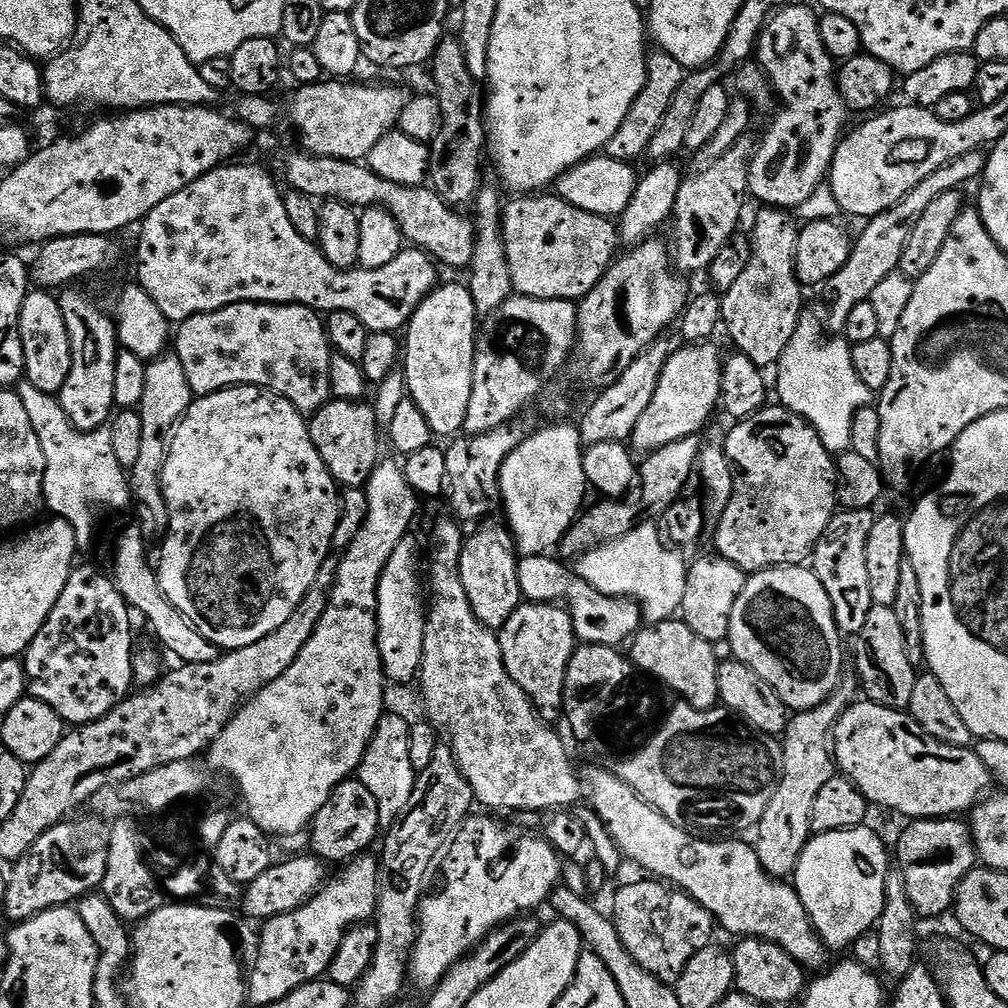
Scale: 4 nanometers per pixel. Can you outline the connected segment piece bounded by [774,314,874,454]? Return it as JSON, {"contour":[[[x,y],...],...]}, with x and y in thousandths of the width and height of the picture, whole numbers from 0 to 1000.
{"contour":[[[795,313],[792,323],[788,327],[788,335],[784,335],[780,347],[774,352],[769,362],[770,381],[768,377],[768,389],[774,392],[773,400],[779,405],[783,405],[788,411],[792,411],[812,431],[815,442],[826,450],[840,448],[844,445],[843,423],[847,411],[851,407],[862,404],[866,400],[867,390],[860,385],[851,375],[851,370],[847,367],[845,358],[845,342],[836,335],[830,337],[817,337],[816,329],[819,329],[818,322],[810,313]]]}

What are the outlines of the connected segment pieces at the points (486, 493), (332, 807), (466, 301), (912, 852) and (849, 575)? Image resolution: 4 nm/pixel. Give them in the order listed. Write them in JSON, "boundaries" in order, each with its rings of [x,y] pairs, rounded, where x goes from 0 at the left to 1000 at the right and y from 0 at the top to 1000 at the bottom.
{"boundaries":[[[[516,419],[499,421],[482,431],[473,433],[457,432],[443,441],[440,453],[442,454],[442,497],[448,505],[447,511],[453,517],[472,516],[476,518],[485,511],[488,499],[494,496],[494,481],[496,478],[496,467],[498,458],[511,444],[519,438],[522,426]]],[[[354,772],[340,774],[323,792],[323,800],[315,804],[315,808],[308,818],[310,825],[309,848],[316,849],[322,855],[330,853],[333,859],[362,848],[369,836],[374,836],[379,822],[376,817],[375,796],[367,788],[363,780]]],[[[459,281],[439,282],[429,287],[428,292],[417,301],[415,308],[403,322],[405,334],[400,334],[399,337],[399,368],[401,377],[405,380],[404,392],[415,403],[415,407],[423,411],[423,419],[427,419],[430,434],[448,435],[460,429],[462,407],[466,403],[474,314],[470,296]]],[[[952,812],[905,813],[887,837],[887,853],[893,856],[891,868],[903,887],[910,910],[933,908],[948,895],[948,884],[958,867],[969,860],[964,822]]],[[[865,504],[830,507],[804,553],[806,566],[812,577],[819,581],[819,589],[823,589],[827,617],[834,628],[842,633],[853,630],[866,601],[863,593],[863,572],[859,565],[859,534],[863,534],[863,522],[867,522],[869,514],[870,509]]]]}

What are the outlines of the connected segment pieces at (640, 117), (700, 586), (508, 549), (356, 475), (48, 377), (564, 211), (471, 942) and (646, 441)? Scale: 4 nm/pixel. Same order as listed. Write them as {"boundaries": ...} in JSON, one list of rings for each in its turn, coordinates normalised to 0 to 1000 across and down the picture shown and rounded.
{"boundaries":[[[[658,50],[643,52],[643,76],[637,85],[637,93],[629,97],[629,105],[625,105],[625,113],[617,117],[617,125],[613,125],[613,130],[609,132],[609,137],[605,137],[601,154],[610,159],[621,159],[631,161],[634,155],[643,155],[645,141],[649,141],[649,133],[653,133],[653,125],[657,125],[657,117],[661,117],[661,109],[665,109],[665,101],[669,98],[669,93],[673,90],[673,85],[677,85],[681,69],[671,59]]],[[[712,550],[705,551],[694,552],[683,560],[681,589],[677,592],[675,607],[679,619],[685,621],[692,633],[707,641],[714,641],[722,634],[724,609],[728,609],[728,597],[732,597],[732,589],[736,589],[742,571],[732,562],[728,562],[728,558]]],[[[484,514],[475,521],[472,529],[465,531],[458,542],[458,554],[456,555],[456,568],[458,569],[458,581],[462,585],[462,593],[466,593],[466,605],[470,605],[470,613],[482,623],[495,625],[506,617],[506,609],[514,605],[518,598],[516,582],[514,581],[514,562],[516,556],[510,543],[510,537],[503,519],[496,520],[489,514]]],[[[330,395],[308,414],[306,430],[334,481],[360,485],[367,470],[378,459],[379,426],[373,417],[373,406],[368,400]]],[[[29,289],[26,300],[22,300],[20,334],[22,347],[26,351],[24,371],[27,380],[38,383],[38,387],[46,391],[56,393],[62,387],[62,383],[65,383],[65,375],[69,375],[71,348],[65,327],[65,315],[62,315],[60,299],[51,289]]],[[[520,192],[499,203],[498,228],[508,284],[515,293],[531,298],[574,300],[612,257],[615,231],[604,215],[573,208],[557,194],[540,193],[544,192]]],[[[473,808],[465,809],[452,823],[451,829],[448,830],[446,836],[441,840],[438,846],[438,852],[435,857],[435,865],[437,861],[437,874],[433,877],[433,882],[426,884],[418,889],[417,900],[415,902],[415,924],[413,927],[413,937],[409,939],[409,955],[407,957],[407,972],[408,975],[422,976],[425,982],[432,980],[433,975],[437,973],[443,964],[447,962],[453,952],[464,947],[477,933],[483,931],[496,917],[500,917],[503,913],[511,913],[512,910],[521,907],[531,906],[532,900],[536,896],[543,894],[547,890],[548,885],[557,876],[558,873],[558,853],[557,850],[548,842],[543,833],[535,828],[527,829],[524,825],[511,825],[508,821],[499,821],[496,817],[491,817],[484,810],[472,810]]],[[[706,339],[683,341],[679,345],[672,344],[663,354],[657,375],[653,375],[653,387],[649,387],[649,395],[645,395],[641,411],[633,415],[633,423],[629,423],[625,434],[626,443],[632,449],[652,448],[665,438],[697,430],[705,418],[702,416],[705,415],[706,408],[711,408],[716,387],[718,359],[716,349],[708,342]]]]}

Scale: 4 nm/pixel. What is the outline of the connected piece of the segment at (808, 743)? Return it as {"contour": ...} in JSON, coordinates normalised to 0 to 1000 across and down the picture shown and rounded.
{"contour":[[[834,674],[832,681],[812,700],[789,707],[778,725],[778,768],[768,784],[768,792],[764,792],[764,800],[760,800],[760,808],[756,808],[754,816],[748,821],[748,840],[752,855],[756,855],[758,862],[768,870],[782,871],[789,866],[796,851],[796,843],[807,828],[804,808],[808,808],[808,792],[812,792],[819,776],[831,769],[825,748],[825,726],[829,723],[831,712],[835,712],[835,708],[851,690],[850,676],[841,674]]]}

